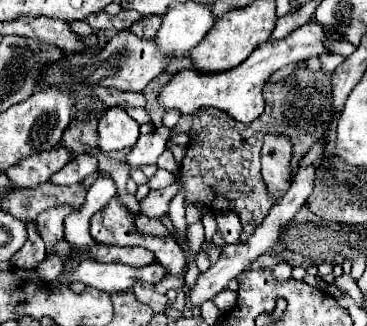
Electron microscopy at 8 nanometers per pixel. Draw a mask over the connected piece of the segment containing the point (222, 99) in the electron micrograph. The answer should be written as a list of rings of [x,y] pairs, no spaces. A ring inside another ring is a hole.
[[[309,22],[303,24],[299,28],[295,28],[287,38],[283,40],[267,40],[263,44],[259,44],[253,54],[239,66],[227,70],[227,72],[217,72],[217,74],[199,74],[193,68],[187,70],[179,70],[161,90],[161,94],[157,96],[159,106],[163,110],[177,110],[181,116],[191,116],[195,112],[199,112],[201,108],[219,108],[229,112],[229,116],[233,116],[239,122],[253,122],[261,112],[263,112],[263,94],[261,88],[267,82],[267,78],[279,70],[281,66],[293,64],[293,62],[303,62],[307,58],[319,57],[323,52],[327,52],[327,48],[323,46],[325,38],[333,38],[339,40],[339,36],[335,32],[325,34],[325,28],[319,26],[317,22]]]

